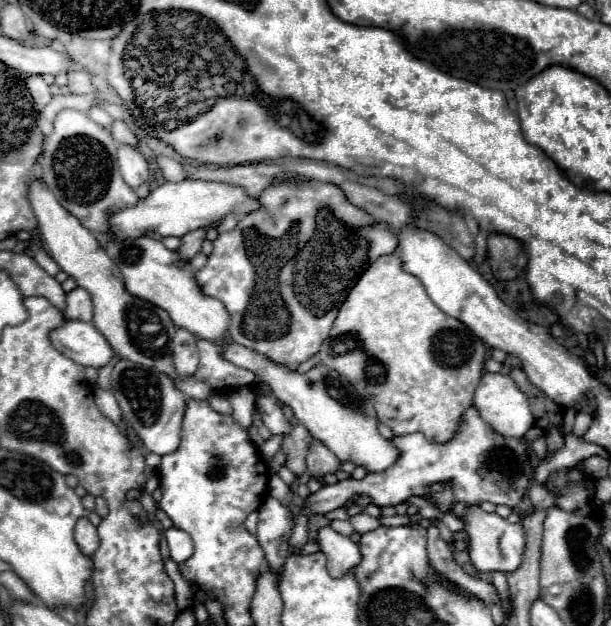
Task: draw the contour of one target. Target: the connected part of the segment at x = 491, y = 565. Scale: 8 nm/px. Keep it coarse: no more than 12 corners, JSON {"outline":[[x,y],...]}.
{"outline":[[471,506],[463,522],[477,570],[515,572],[525,530]]}

